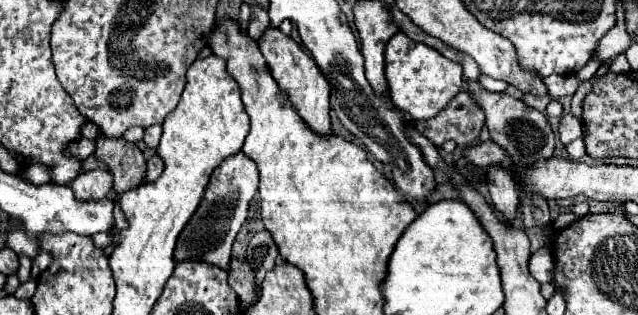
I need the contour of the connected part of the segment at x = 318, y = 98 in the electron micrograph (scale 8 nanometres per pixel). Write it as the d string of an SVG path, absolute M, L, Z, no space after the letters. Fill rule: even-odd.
M269 26L259 38L259 48L269 64L273 78L277 80L279 88L289 96L289 100L295 104L299 116L307 122L307 126L311 126L311 130L327 136L331 132L331 118L329 118L331 86L327 84L327 78L323 76L323 72L319 72L315 60L309 54L305 54L291 36L283 34L279 28L273 28L273 26Z

